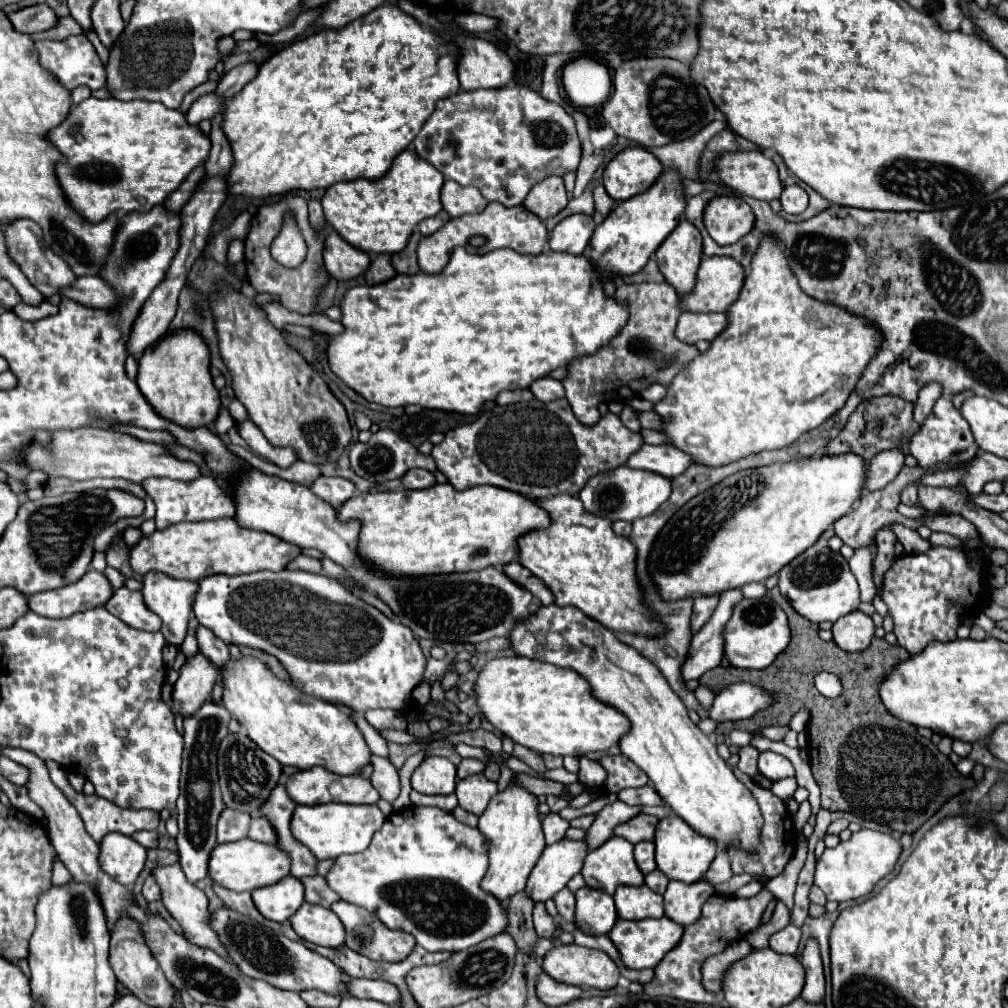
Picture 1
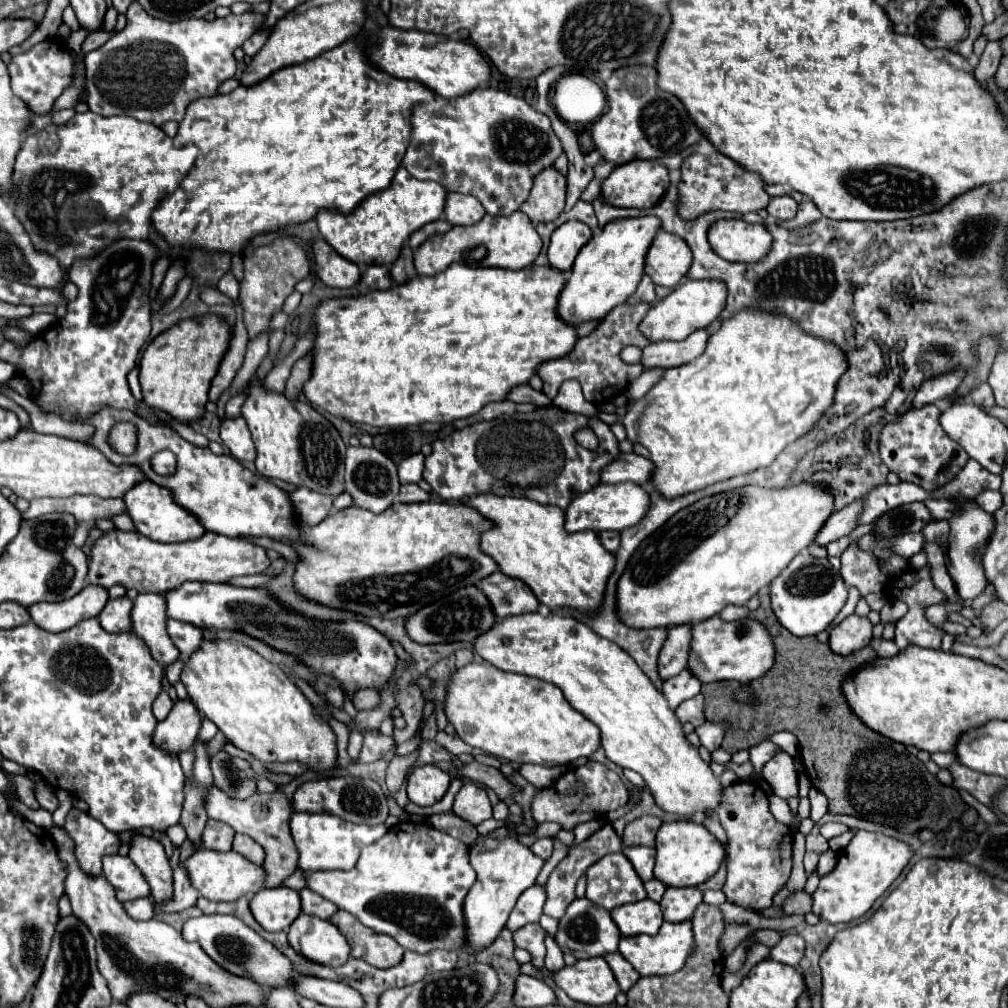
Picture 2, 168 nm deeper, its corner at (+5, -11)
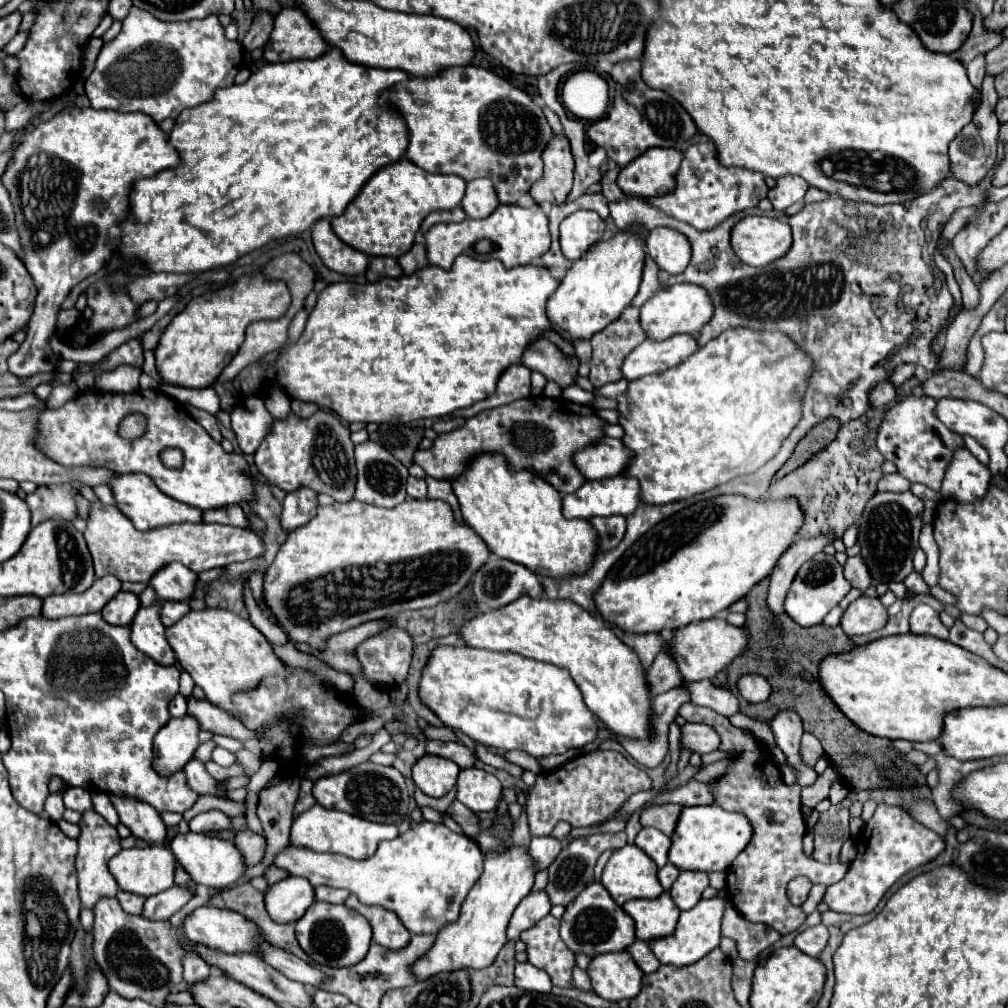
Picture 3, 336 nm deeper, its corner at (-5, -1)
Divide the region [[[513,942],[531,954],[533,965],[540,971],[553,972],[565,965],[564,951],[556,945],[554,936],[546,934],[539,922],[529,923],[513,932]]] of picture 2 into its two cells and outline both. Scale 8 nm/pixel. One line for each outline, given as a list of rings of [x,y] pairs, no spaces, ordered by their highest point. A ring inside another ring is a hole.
[[[539,922],[529,923],[513,932],[515,946],[528,951],[532,956],[533,965],[540,971],[544,969],[544,959],[546,957],[545,937],[546,932]]]
[[[546,934],[544,939],[546,946],[546,957],[544,959],[544,969],[553,972],[562,969],[565,965],[563,954],[564,951],[556,945],[554,936]]]

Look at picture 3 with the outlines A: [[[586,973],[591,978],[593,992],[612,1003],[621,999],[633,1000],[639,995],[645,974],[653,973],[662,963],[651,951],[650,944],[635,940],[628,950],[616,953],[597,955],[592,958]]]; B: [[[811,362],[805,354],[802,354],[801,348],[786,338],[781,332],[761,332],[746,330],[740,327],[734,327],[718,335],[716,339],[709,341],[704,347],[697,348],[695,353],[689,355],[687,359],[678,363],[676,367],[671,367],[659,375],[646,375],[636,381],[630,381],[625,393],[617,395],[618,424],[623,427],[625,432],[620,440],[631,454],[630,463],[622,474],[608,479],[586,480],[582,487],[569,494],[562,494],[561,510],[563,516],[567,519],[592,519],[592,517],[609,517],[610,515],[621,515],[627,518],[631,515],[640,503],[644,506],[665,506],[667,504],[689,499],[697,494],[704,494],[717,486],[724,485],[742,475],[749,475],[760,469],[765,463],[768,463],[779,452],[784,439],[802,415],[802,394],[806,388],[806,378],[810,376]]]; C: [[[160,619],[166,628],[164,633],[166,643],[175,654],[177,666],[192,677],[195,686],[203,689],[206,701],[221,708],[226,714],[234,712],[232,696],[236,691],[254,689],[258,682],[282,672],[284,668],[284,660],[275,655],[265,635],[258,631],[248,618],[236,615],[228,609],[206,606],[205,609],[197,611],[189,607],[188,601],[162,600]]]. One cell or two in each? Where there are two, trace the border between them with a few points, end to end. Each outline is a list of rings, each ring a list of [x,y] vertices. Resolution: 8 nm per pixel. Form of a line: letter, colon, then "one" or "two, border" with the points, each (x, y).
A: two, border (628, 950), (636, 964), (646, 973)
B: two, border (622, 474), (633, 477), (638, 482), (639, 500), (641, 502)
C: two, border (190, 608), (178, 618), (166, 628)

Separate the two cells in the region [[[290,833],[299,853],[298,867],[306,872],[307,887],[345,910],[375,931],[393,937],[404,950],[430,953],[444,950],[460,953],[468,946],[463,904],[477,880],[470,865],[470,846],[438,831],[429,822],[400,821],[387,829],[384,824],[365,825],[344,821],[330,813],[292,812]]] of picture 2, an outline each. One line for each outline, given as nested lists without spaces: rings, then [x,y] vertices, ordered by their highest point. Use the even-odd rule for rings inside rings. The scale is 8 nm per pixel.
[[[292,812],[290,833],[299,853],[298,867],[305,872],[351,870],[357,864],[362,848],[375,843],[387,833],[384,824],[365,825],[344,821],[330,813]]]
[[[400,821],[387,830],[379,841],[366,845],[351,870],[306,872],[307,887],[345,910],[358,921],[375,931],[393,937],[404,950],[430,953],[444,950],[460,953],[468,946],[467,922],[463,904],[465,897],[477,880],[470,865],[470,846],[459,839],[438,831],[429,822]]]

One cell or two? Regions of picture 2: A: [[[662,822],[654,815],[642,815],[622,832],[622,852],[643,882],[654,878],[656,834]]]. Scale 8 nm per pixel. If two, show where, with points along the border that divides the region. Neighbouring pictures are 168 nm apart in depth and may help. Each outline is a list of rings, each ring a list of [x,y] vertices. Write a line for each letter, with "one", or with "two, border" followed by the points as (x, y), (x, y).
A: two, border (622, 848), (638, 845), (653, 848)

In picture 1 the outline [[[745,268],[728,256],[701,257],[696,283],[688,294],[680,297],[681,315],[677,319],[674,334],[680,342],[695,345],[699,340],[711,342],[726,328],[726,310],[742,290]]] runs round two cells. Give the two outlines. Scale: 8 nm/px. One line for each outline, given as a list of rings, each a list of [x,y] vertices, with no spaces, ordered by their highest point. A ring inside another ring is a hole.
[[[728,256],[701,257],[696,283],[688,294],[680,297],[681,313],[726,312],[742,290],[745,279],[745,268]]]
[[[724,312],[681,313],[674,334],[680,342],[695,345],[699,340],[711,342],[726,328],[728,318]]]

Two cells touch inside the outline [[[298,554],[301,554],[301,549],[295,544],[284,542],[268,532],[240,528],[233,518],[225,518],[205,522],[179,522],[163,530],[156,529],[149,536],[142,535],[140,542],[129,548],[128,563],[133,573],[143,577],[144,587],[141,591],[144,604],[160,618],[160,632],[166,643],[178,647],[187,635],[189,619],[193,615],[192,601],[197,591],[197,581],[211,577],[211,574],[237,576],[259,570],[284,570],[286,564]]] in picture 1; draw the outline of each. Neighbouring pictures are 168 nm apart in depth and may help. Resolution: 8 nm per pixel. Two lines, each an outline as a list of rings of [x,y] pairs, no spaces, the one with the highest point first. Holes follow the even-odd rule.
[[[233,518],[205,522],[179,522],[163,530],[156,529],[149,536],[129,548],[128,563],[139,576],[161,572],[175,580],[199,581],[211,574],[237,576],[259,570],[279,571],[293,560],[301,549],[264,531],[240,528]]]
[[[149,572],[143,576],[143,583],[141,591],[144,604],[160,618],[160,632],[164,635],[166,643],[181,646],[188,632],[189,619],[193,615],[192,601],[197,591],[197,581],[175,580],[161,572]]]

